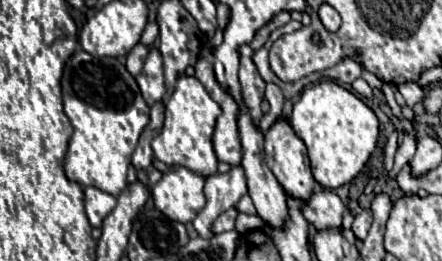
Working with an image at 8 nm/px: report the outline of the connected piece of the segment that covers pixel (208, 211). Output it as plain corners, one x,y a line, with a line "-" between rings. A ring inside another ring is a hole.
232,166
226,174
212,174
206,178
204,184
204,196
206,206
198,212
192,226
202,238
210,238
210,224
226,210
234,208
238,200
248,192
246,188
246,176
242,166

